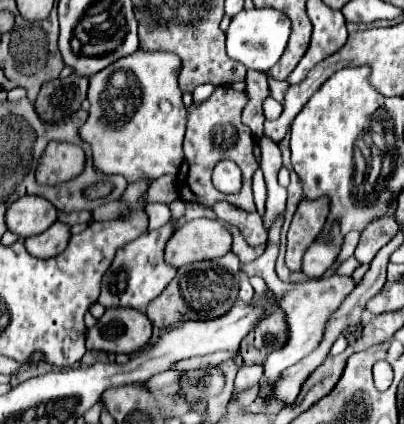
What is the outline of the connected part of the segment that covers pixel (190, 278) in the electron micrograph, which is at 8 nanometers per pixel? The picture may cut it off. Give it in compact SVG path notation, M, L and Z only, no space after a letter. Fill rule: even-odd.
M226 253L224 257L212 261L198 261L184 265L178 269L170 285L148 305L146 317L152 321L152 325L160 329L170 329L188 319L206 321L220 317L228 313L228 309L238 299L238 273L240 273L240 261L234 253Z

